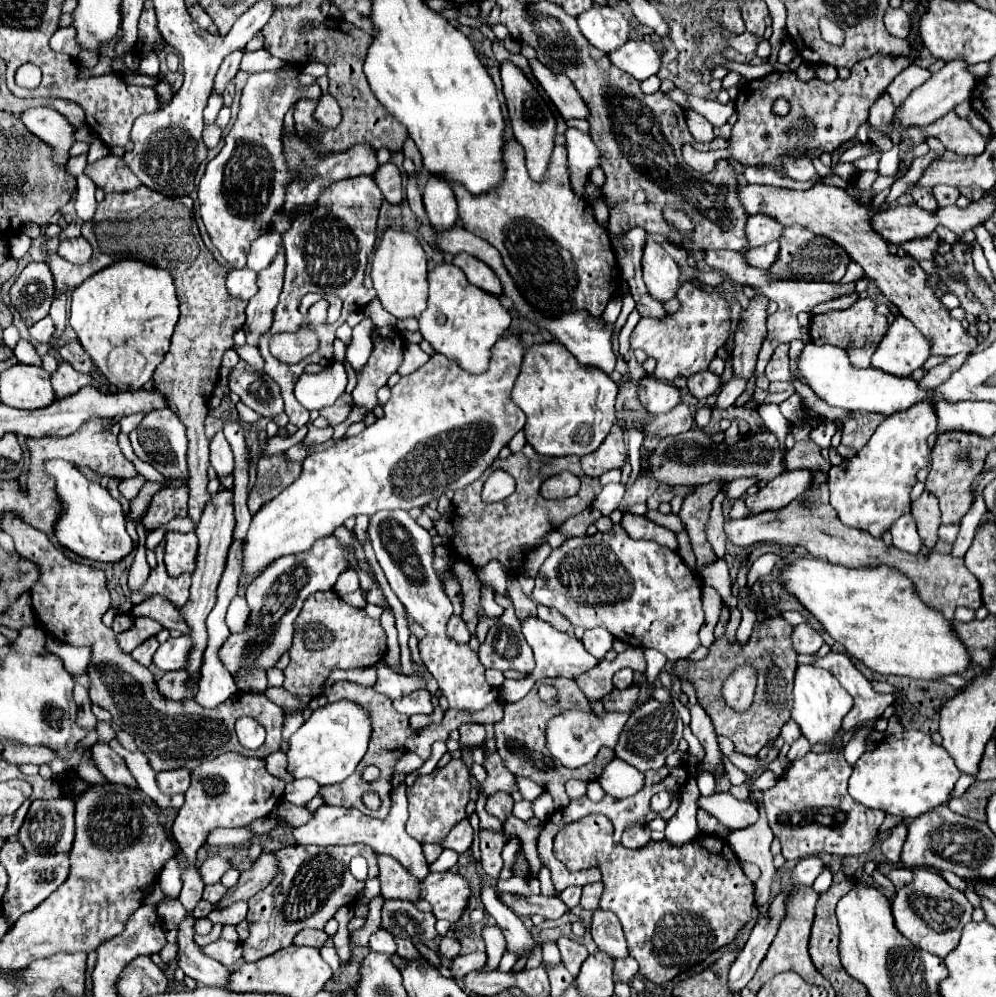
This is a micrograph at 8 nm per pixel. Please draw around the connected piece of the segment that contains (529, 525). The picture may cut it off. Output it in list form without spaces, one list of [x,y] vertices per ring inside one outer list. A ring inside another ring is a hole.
[[[529,443],[519,453],[513,453],[507,459],[497,459],[491,467],[493,467],[493,471],[503,469],[503,471],[509,471],[509,475],[513,475],[513,479],[517,481],[517,489],[511,497],[491,503],[491,505],[485,505],[481,501],[481,489],[483,489],[487,475],[483,475],[467,489],[455,491],[455,497],[451,501],[453,513],[461,521],[453,521],[455,537],[449,541],[449,547],[459,559],[467,561],[473,569],[479,569],[479,571],[491,559],[495,559],[503,565],[503,569],[509,575],[517,573],[523,567],[527,553],[531,553],[535,547],[541,547],[547,541],[547,535],[551,531],[559,529],[569,517],[581,513],[585,507],[591,507],[591,503],[601,493],[599,479],[587,477],[583,473],[581,457],[577,457],[577,455],[543,457],[543,455],[535,453],[535,449]],[[561,471],[575,473],[581,479],[581,491],[569,499],[545,499],[541,495],[541,483],[553,475],[559,475]]]

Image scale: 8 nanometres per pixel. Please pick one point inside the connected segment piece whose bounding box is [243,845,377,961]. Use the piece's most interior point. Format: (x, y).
(315, 881)

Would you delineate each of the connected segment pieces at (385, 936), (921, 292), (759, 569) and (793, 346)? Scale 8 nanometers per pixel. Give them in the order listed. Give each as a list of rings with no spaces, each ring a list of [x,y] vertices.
[[[379,929],[377,933],[371,935],[371,939],[369,939],[369,949],[371,949],[371,951],[379,951],[379,953],[389,953],[389,955],[393,955],[393,953],[397,951],[397,945],[395,945],[393,935],[391,935],[389,931]]]
[[[927,155],[917,157],[911,163],[911,171],[907,171],[905,177],[893,183],[887,199],[875,209],[873,205],[857,205],[853,197],[849,197],[843,189],[815,183],[807,191],[791,191],[791,189],[781,189],[781,187],[771,187],[771,185],[747,185],[739,189],[739,199],[749,215],[755,213],[765,213],[771,215],[773,219],[781,221],[785,227],[789,225],[805,225],[809,231],[815,235],[825,235],[831,241],[839,243],[855,263],[859,263],[865,271],[865,275],[877,283],[881,293],[899,309],[899,315],[911,321],[927,341],[931,341],[931,355],[943,355],[951,357],[957,353],[973,353],[977,349],[977,339],[967,335],[963,325],[949,315],[949,311],[941,305],[941,301],[935,297],[935,291],[929,285],[929,273],[925,273],[919,263],[913,257],[897,257],[889,253],[889,245],[883,241],[883,237],[873,229],[871,221],[877,213],[885,211],[887,205],[895,199],[899,199],[911,185],[915,185],[921,179],[921,173],[929,167],[933,159]]]
[[[766,553],[758,557],[753,562],[751,571],[747,574],[747,586],[752,587],[757,580],[759,580],[762,576],[769,574],[773,567],[781,561],[788,564],[786,560],[773,553]]]
[[[793,340],[790,342],[790,349],[789,349],[789,359],[790,359],[790,368],[791,372],[795,373],[799,353],[801,353],[801,349],[804,348],[804,343],[801,340]]]

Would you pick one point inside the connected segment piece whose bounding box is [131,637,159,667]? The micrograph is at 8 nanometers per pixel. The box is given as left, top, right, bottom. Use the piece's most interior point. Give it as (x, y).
(144, 654)

